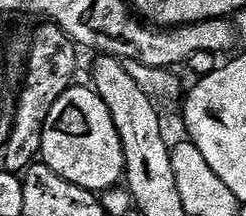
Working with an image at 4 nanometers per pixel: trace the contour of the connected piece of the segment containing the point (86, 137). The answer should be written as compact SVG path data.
M77 83L59 95L59 103L51 107L51 115L47 115L47 123L43 127L40 160L63 180L88 189L94 195L101 195L104 189L112 185L122 184L125 156L121 140L115 131L111 111L107 111L107 103L99 99L92 87L85 86L84 89Z

